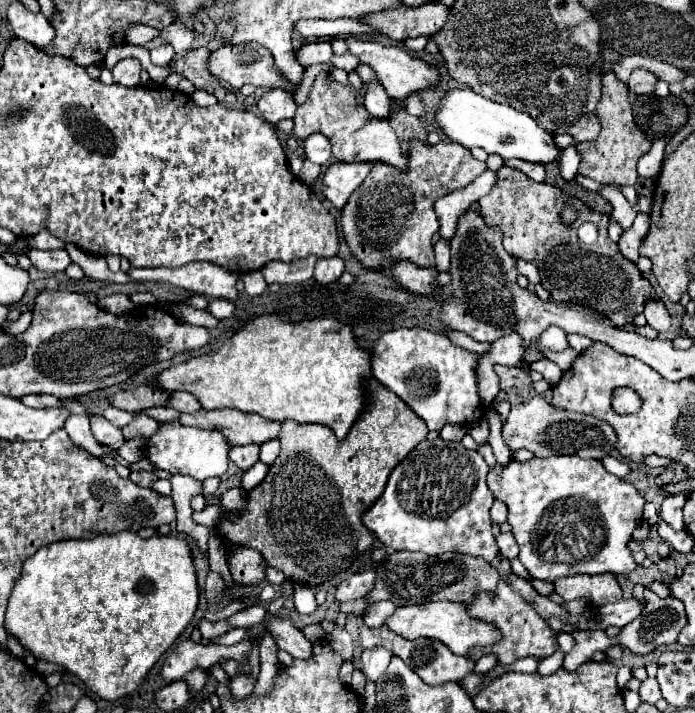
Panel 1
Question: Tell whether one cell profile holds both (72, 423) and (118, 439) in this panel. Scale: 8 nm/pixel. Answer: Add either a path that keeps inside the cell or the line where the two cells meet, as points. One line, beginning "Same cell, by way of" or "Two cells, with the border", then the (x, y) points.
Two cells, with the border (89, 417), (92, 434), (94, 435), (94, 438), (96, 438), (96, 440), (98, 440), (98, 442), (101, 443), (101, 445), (103, 446)

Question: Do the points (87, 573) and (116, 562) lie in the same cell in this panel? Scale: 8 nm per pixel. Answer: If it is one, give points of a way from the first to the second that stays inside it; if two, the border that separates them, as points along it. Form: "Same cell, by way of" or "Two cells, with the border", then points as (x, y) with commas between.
Same cell, by way of (101, 566)

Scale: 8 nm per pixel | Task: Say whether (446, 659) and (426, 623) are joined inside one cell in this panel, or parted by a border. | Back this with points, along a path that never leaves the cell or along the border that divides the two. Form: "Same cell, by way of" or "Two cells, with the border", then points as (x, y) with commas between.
Two cells, with the border (385, 625), (392, 632), (408, 640), (415, 640), (421, 637), (433, 638), (446, 644), (454, 654), (469, 657)

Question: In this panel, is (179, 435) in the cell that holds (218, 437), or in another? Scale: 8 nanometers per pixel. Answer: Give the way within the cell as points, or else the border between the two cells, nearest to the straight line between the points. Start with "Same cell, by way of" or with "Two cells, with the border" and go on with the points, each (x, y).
Same cell, by way of (184, 436)

